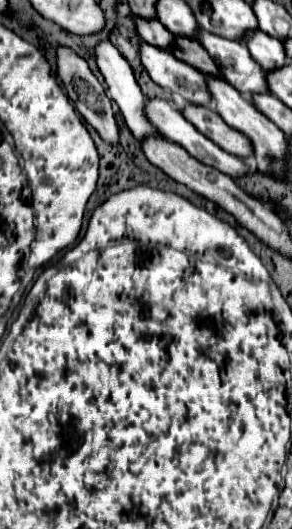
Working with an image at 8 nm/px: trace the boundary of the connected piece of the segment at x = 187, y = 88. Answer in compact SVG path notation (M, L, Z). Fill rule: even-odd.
M142 41L140 59L142 59L144 69L152 77L152 81L158 83L160 87L168 87L172 93L176 93L188 103L196 103L196 105L210 103L204 75L192 65L178 61L170 51L158 49Z

